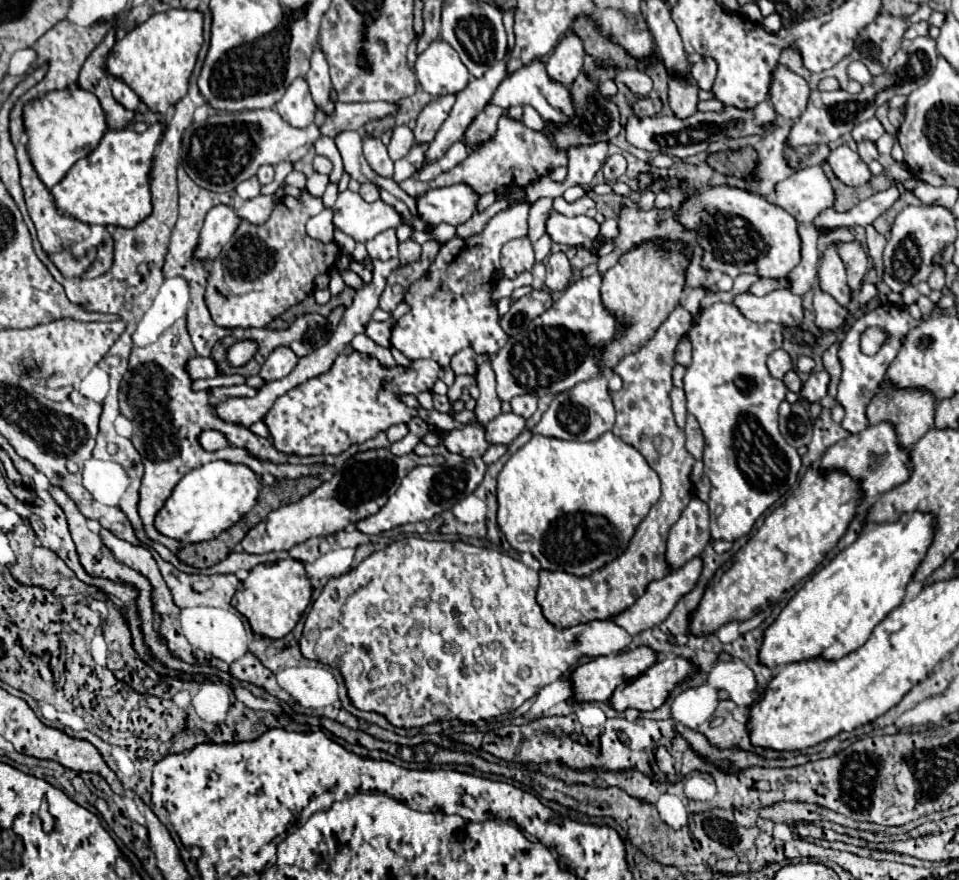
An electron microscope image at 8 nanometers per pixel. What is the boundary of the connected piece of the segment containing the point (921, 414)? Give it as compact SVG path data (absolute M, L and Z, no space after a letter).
M881 387L867 407L867 419L871 425L877 425L881 421L889 421L897 429L897 439L901 441L901 445L905 445L905 449L911 449L933 427L935 403L937 403L937 399L925 389Z

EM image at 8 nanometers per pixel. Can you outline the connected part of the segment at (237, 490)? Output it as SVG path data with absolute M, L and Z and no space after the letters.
M213 461L189 471L173 489L155 517L155 529L179 543L201 543L215 539L221 531L235 525L255 503L261 479L245 465Z

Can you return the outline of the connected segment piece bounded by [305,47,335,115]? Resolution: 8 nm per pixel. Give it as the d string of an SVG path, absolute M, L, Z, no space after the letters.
M317 47L313 57L311 57L311 69L305 75L305 81L309 85L309 91L313 95L315 105L325 113L325 115L333 115L333 101L331 101L331 79L329 79L329 65L325 55L321 53L321 49Z

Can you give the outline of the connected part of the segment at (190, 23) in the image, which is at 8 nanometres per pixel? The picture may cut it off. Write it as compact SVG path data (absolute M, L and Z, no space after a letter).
M169 9L149 17L149 21L119 39L107 55L105 69L111 77L125 81L153 113L165 115L169 105L175 105L187 95L189 77L201 45L203 15L199 11Z

